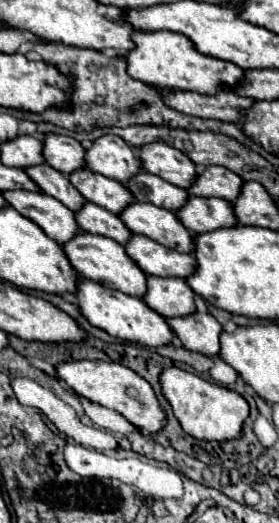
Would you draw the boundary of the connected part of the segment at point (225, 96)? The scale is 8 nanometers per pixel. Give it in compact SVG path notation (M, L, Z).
M160 90L164 94L164 102L172 106L172 110L180 110L182 114L198 116L198 118L214 118L224 122L240 122L240 108L250 108L254 104L252 98L238 96L230 90L220 90L220 94L196 94L182 90Z

